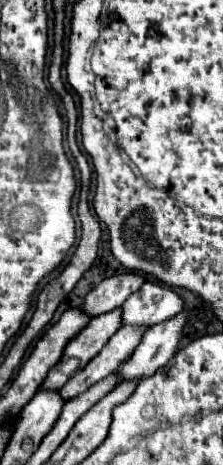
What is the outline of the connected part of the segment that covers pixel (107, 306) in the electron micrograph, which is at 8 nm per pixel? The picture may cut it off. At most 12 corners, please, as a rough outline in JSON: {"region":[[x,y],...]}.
{"region":[[123,272],[101,280],[85,298],[85,312],[119,308],[145,278]]}

